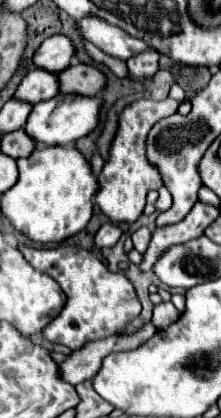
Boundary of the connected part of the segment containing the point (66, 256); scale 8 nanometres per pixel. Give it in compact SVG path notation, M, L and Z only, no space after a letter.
M19 243L17 249L37 271L53 277L67 295L61 313L43 329L43 337L47 341L69 349L81 349L89 341L123 335L127 323L141 313L141 303L133 283L123 273L111 273L91 251L75 245L35 249L23 243Z

